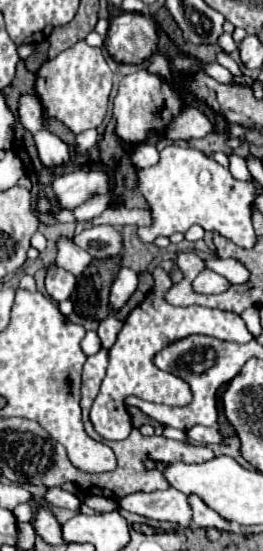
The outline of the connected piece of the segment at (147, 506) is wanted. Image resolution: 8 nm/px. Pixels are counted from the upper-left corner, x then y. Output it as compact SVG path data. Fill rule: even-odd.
M168 487L164 491L154 491L154 493L126 495L124 499L120 499L120 507L144 515L148 519L178 523L180 529L194 527L192 507L188 503L188 497L174 487Z

